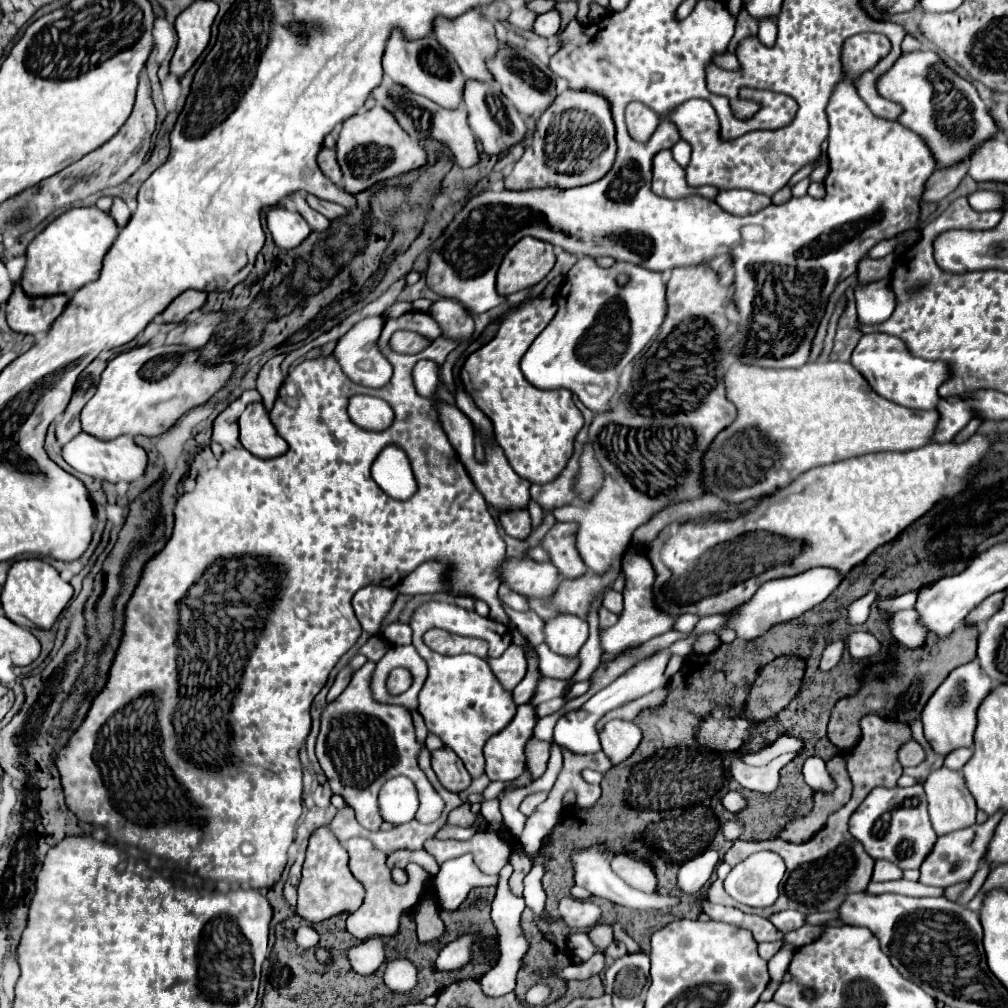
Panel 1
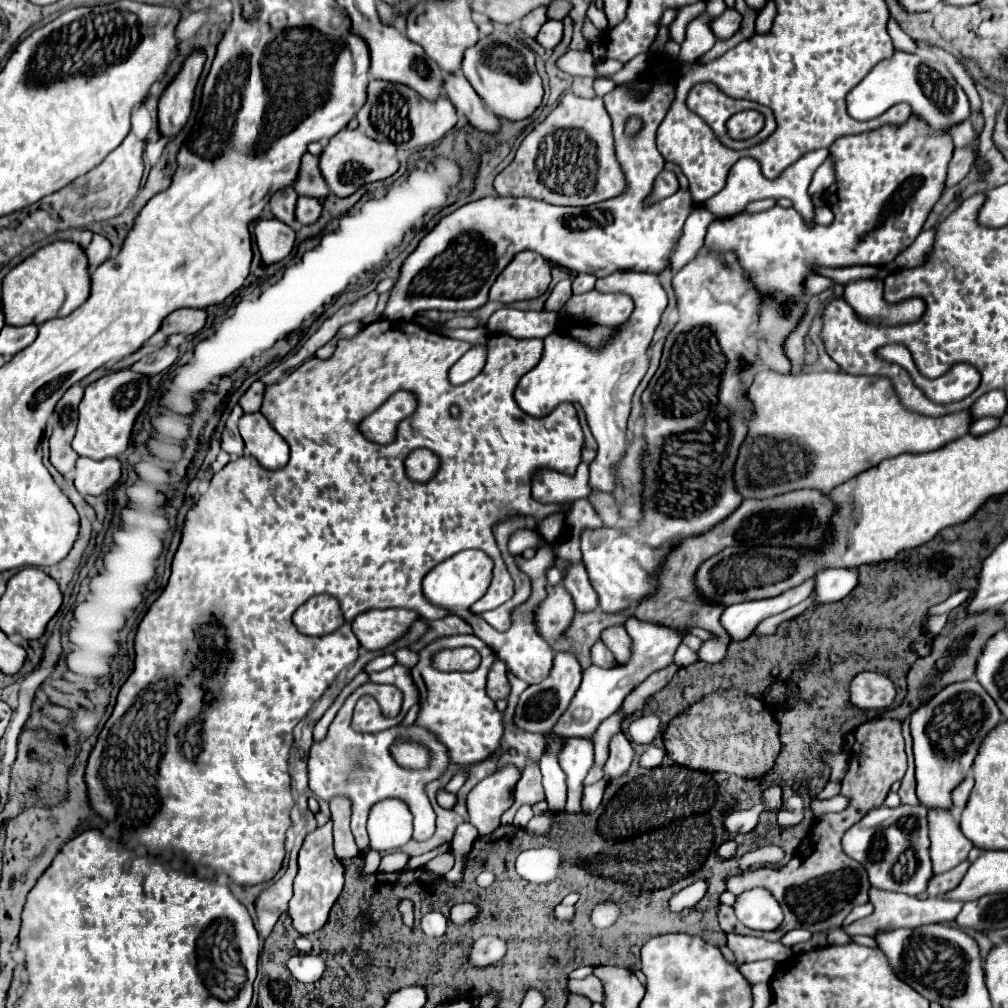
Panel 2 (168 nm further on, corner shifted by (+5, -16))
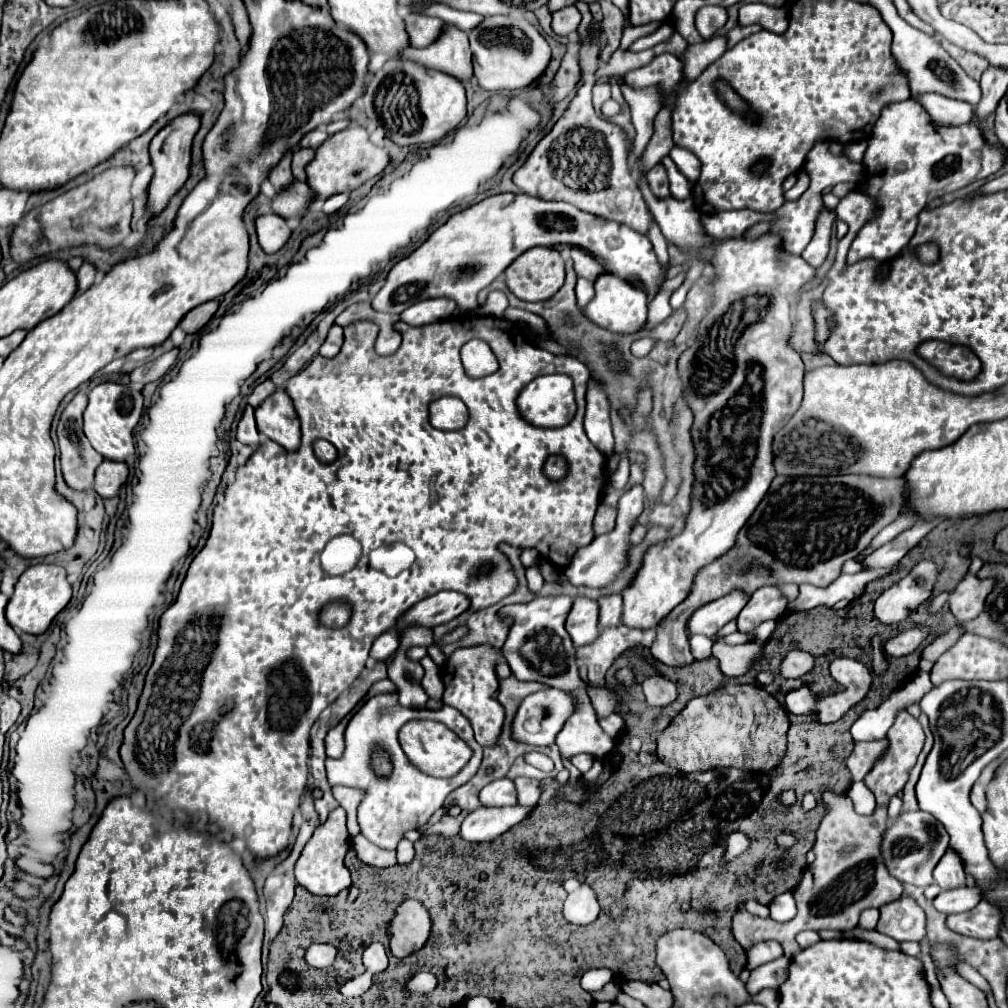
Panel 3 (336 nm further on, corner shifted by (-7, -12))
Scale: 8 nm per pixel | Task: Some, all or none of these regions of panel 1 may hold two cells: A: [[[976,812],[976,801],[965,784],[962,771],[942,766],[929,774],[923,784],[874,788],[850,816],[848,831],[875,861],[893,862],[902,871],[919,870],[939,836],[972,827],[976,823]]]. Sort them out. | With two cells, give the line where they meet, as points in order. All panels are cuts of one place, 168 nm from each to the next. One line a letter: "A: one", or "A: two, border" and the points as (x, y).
A: two, border (923, 784), (926, 796), (926, 809), (931, 828), (938, 836)

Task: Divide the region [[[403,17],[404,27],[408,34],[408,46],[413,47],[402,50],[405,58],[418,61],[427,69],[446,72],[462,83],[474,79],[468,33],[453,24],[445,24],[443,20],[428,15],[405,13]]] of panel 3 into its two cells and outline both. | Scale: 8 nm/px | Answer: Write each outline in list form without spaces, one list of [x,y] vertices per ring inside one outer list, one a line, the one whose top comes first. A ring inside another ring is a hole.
[[[403,14],[404,27],[408,34],[408,46],[415,49],[427,47],[440,35],[443,20],[422,14]]]
[[[444,23],[440,35],[427,47],[402,51],[405,58],[418,61],[427,69],[446,72],[462,83],[474,79],[468,33],[453,24]]]

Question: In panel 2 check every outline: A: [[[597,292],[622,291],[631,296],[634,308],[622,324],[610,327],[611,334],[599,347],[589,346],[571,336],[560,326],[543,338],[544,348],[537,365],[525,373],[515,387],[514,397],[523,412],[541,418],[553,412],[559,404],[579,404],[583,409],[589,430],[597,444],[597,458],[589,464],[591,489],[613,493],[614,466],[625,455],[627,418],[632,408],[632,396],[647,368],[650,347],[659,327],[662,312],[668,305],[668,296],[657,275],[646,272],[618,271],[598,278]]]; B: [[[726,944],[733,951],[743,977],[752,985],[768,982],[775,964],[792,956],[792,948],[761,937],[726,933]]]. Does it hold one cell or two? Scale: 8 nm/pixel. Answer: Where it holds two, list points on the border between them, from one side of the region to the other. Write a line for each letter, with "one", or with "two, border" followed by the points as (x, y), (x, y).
A: one
B: two, border (775, 963), (770, 958), (766, 958), (746, 961), (738, 965)

